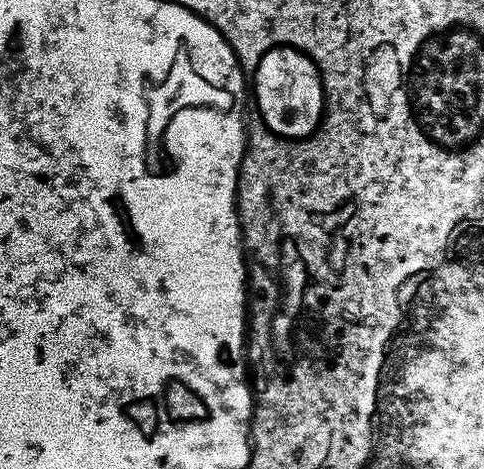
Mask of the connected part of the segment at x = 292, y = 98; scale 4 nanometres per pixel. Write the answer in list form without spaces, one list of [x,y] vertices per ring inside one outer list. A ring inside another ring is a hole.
[[[283,43],[286,46],[286,67],[282,67],[284,82],[280,95],[265,99],[256,104],[256,122],[262,126],[263,132],[275,139],[275,144],[301,144],[314,136],[314,131],[319,126],[325,126],[322,121],[323,113],[327,109],[326,101],[321,97],[324,86],[321,79],[314,75],[315,70],[306,64],[306,55],[294,48],[294,43]],[[300,75],[304,77],[298,77]],[[291,139],[291,141],[289,140]]]

